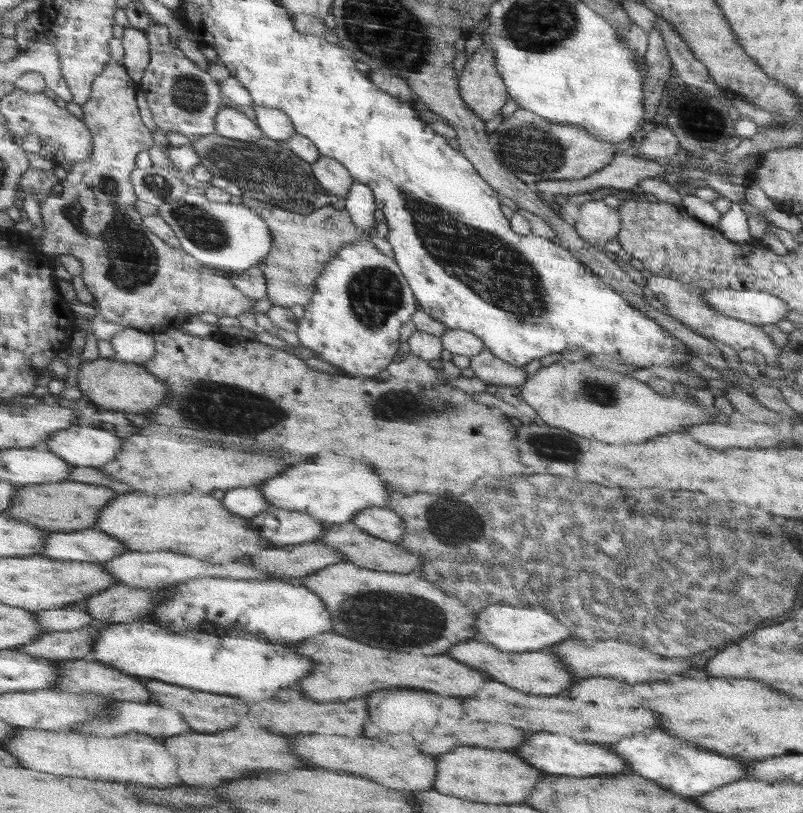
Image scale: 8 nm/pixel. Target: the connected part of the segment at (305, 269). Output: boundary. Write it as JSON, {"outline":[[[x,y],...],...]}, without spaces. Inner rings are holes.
{"outline":[[[243,196],[242,204],[261,215],[273,235],[274,249],[258,262],[268,283],[268,300],[272,303],[271,306],[290,308],[309,304],[326,264],[332,261],[344,246],[371,238],[370,232],[362,231],[354,225],[348,211],[334,209],[332,204],[318,208],[310,214],[290,212],[266,201],[250,199],[248,196]]]}

